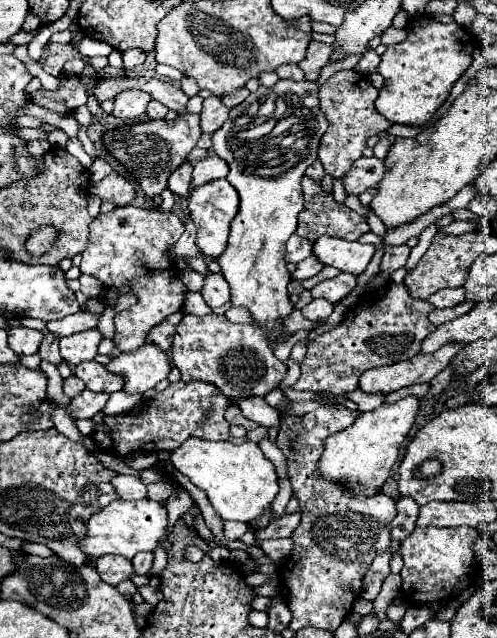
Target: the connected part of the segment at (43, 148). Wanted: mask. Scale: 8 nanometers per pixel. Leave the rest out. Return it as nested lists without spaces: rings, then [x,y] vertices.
[[[27,141],[27,149],[33,157],[41,157],[43,153],[47,153],[51,149],[49,141]]]

